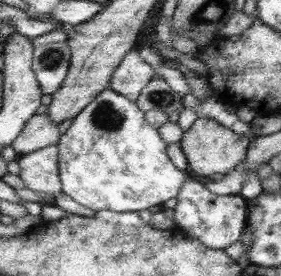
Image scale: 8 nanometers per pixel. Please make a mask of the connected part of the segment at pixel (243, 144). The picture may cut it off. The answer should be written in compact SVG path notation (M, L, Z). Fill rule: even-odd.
M199 118L185 133L181 143L190 168L196 174L209 176L213 173L229 174L238 165L243 164L247 159L252 140L252 137L234 133L213 119Z

